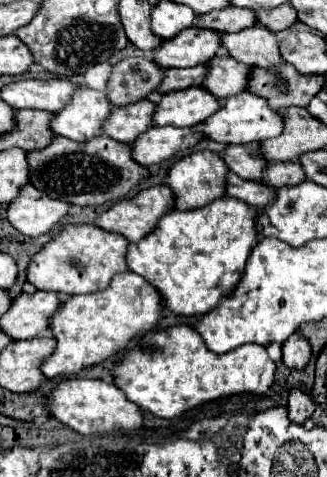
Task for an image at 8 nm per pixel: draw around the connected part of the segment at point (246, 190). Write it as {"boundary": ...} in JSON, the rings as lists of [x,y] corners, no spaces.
{"boundary":[[[227,173],[225,195],[259,209],[259,207],[265,207],[267,203],[271,203],[271,199],[275,197],[275,189],[265,187],[259,181],[243,181],[239,175]]]}

